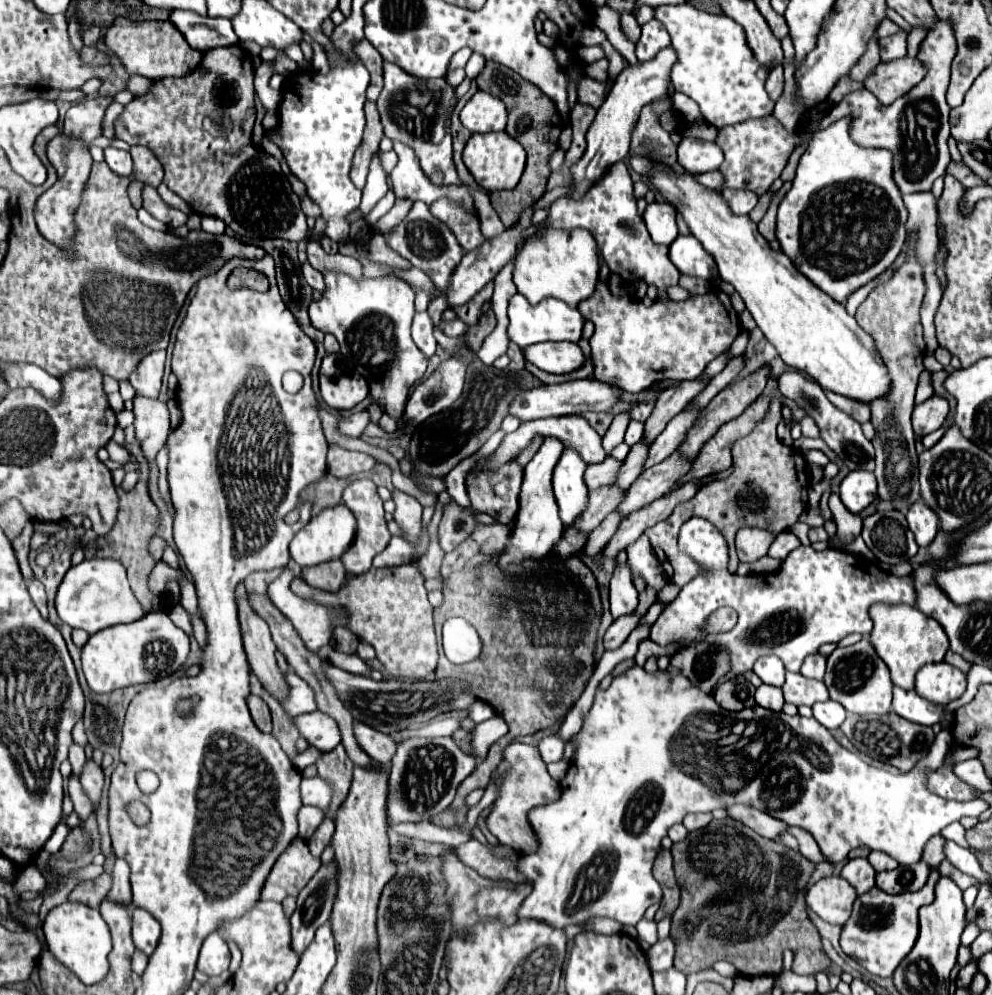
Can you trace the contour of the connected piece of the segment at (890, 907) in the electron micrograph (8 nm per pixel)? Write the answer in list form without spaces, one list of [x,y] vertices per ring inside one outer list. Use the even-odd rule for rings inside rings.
[[[932,870],[926,886],[920,888],[918,892],[902,892],[892,896],[874,886],[866,894],[858,896],[848,922],[842,926],[840,946],[844,954],[854,958],[870,974],[892,976],[918,938],[918,908],[934,900],[934,886],[938,878],[940,878],[938,870]]]

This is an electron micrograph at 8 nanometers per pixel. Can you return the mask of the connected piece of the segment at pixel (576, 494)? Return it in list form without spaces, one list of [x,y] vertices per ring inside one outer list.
[[[564,446],[564,452],[562,452],[562,456],[554,468],[552,488],[554,488],[558,508],[560,508],[560,518],[566,526],[574,524],[574,520],[586,508],[588,490],[582,482],[586,466],[588,464],[582,462],[580,454],[574,448]]]

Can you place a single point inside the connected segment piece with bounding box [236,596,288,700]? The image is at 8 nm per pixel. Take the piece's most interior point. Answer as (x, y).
(259, 647)

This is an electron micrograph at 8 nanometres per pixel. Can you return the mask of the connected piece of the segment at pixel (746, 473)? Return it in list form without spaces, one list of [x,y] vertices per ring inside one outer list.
[[[778,400],[770,402],[768,412],[764,414],[764,418],[760,422],[756,422],[754,430],[736,440],[732,446],[732,460],[736,462],[734,472],[728,478],[720,478],[720,480],[712,480],[706,486],[702,486],[694,498],[678,504],[674,508],[674,512],[658,522],[656,526],[646,530],[646,536],[652,542],[652,548],[664,568],[666,578],[676,584],[676,586],[684,586],[688,584],[698,572],[698,566],[686,556],[678,552],[678,530],[682,526],[682,522],[686,522],[692,516],[700,516],[710,520],[728,540],[730,544],[730,564],[728,570],[734,574],[736,566],[734,566],[734,536],[740,528],[764,528],[768,532],[780,534],[784,530],[788,530],[792,524],[798,522],[798,518],[804,512],[804,502],[808,500],[808,470],[806,470],[806,462],[800,450],[792,450],[792,446],[786,446],[778,440],[776,436],[776,426],[782,420],[782,404]]]

